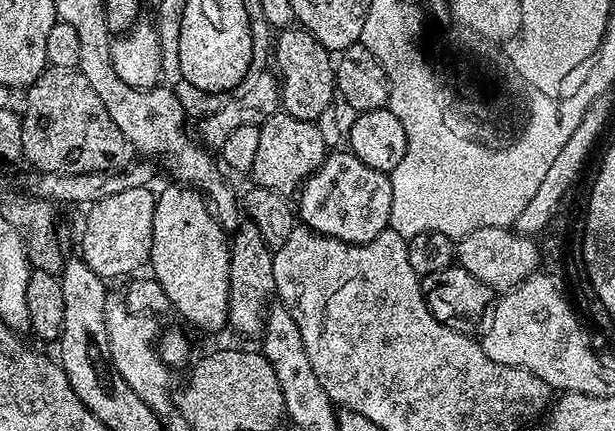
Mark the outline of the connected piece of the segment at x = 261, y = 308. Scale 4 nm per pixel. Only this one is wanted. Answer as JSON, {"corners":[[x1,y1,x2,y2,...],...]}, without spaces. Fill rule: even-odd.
{"corners":[[251,220,239,221,238,229,233,231,232,237,229,239,229,244,229,325,231,327,235,326,238,330,255,330,255,332,261,332,266,328,266,315,272,305,272,299,275,297,274,277,272,276,274,251,265,242,259,228]]}

